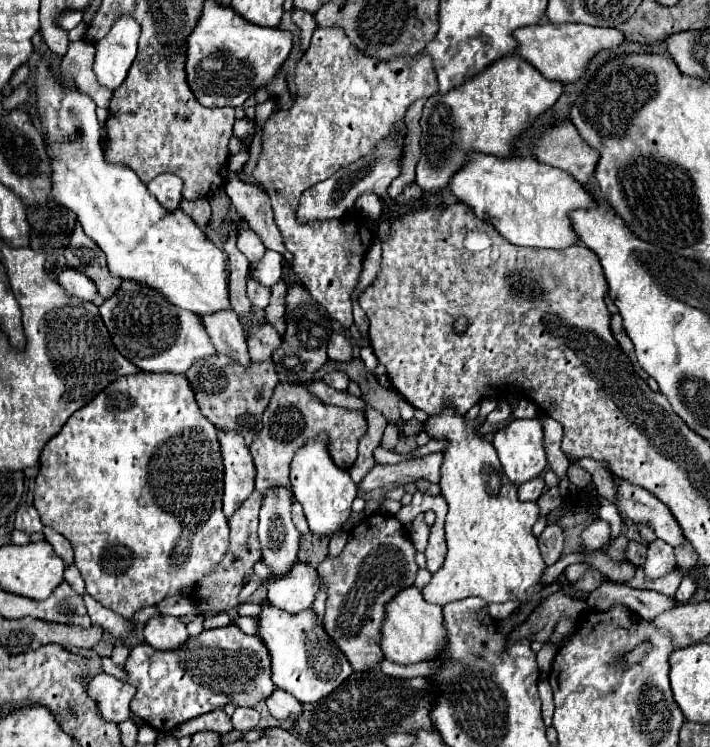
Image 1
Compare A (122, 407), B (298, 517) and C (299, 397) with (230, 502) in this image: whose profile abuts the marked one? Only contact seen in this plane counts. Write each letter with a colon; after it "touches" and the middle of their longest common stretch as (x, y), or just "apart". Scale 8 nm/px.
A: touches (223, 475)
B: apart
C: touches (254, 466)

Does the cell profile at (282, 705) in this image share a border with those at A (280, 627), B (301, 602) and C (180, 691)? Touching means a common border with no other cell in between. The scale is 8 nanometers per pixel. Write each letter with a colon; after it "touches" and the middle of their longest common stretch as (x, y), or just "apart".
A: touches (290, 694)
B: apart
C: touches (269, 695)

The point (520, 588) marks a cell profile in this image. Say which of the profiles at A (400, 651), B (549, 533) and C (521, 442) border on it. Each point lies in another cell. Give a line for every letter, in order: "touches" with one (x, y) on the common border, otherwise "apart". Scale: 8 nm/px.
A: touches (430, 602)
B: touches (541, 552)
C: touches (501, 467)

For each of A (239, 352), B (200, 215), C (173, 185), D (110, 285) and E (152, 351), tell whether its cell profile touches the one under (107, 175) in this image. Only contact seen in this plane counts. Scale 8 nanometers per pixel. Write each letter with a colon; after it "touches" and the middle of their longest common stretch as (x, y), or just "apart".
A: touches (216, 313)
B: touches (192, 219)
C: touches (158, 200)
D: touches (101, 250)
E: touches (165, 298)

